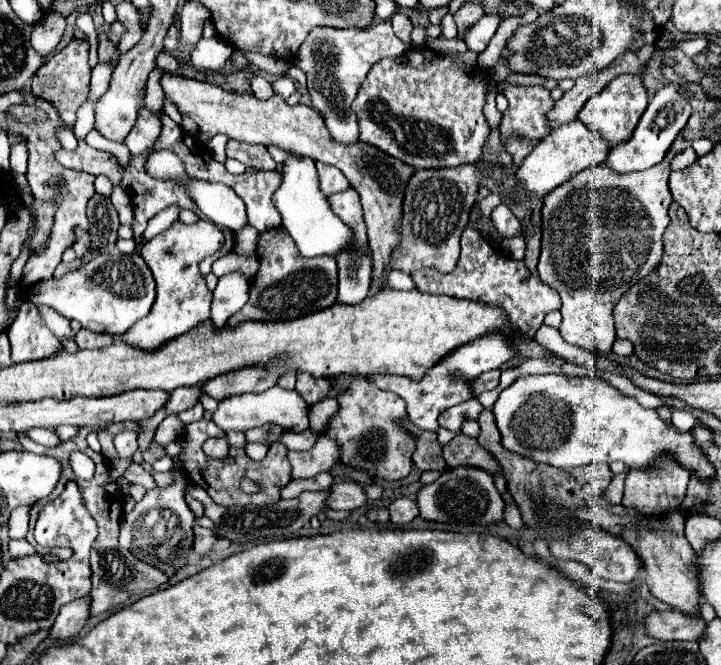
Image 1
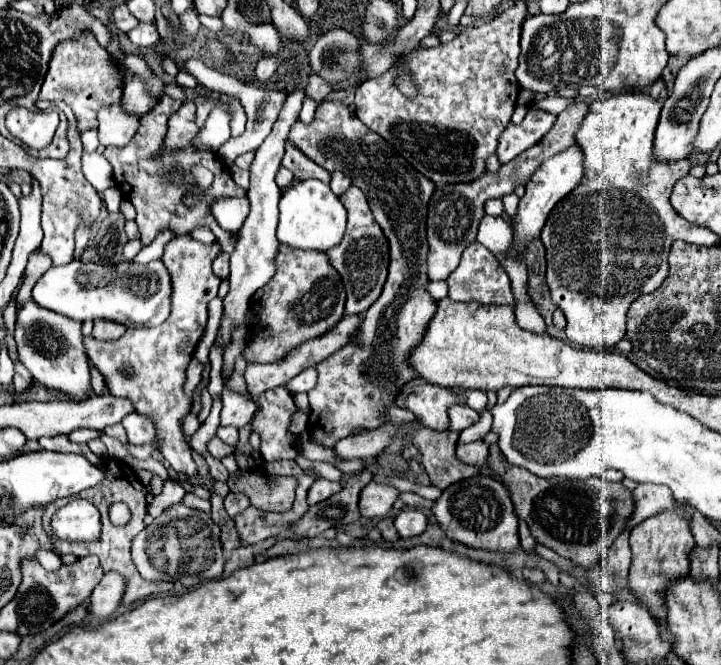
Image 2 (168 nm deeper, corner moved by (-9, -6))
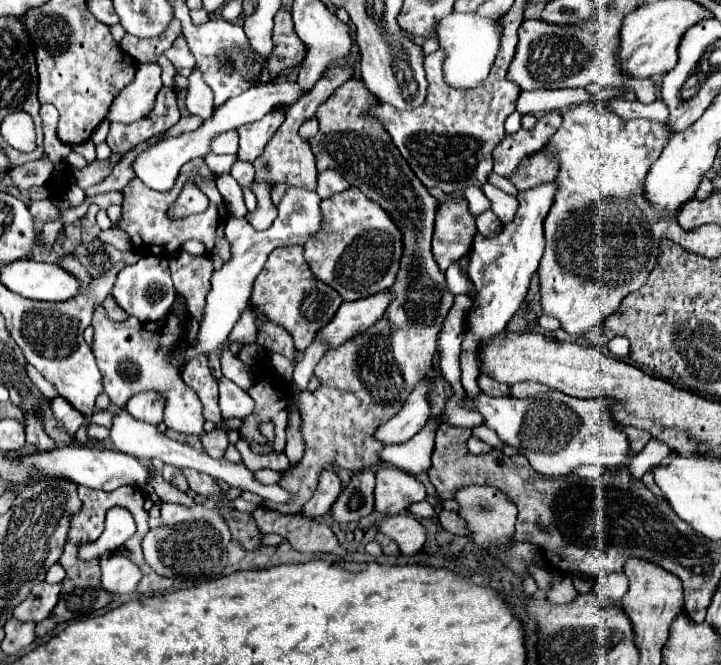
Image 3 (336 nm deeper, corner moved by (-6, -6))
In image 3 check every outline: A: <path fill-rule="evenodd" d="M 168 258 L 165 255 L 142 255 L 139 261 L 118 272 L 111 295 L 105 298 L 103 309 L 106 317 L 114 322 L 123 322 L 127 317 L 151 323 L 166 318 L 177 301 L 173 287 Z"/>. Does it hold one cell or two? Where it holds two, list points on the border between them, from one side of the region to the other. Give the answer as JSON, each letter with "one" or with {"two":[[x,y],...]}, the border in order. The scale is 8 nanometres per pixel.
{"A":{"two":[[109,295],[118,305],[128,316]]}}

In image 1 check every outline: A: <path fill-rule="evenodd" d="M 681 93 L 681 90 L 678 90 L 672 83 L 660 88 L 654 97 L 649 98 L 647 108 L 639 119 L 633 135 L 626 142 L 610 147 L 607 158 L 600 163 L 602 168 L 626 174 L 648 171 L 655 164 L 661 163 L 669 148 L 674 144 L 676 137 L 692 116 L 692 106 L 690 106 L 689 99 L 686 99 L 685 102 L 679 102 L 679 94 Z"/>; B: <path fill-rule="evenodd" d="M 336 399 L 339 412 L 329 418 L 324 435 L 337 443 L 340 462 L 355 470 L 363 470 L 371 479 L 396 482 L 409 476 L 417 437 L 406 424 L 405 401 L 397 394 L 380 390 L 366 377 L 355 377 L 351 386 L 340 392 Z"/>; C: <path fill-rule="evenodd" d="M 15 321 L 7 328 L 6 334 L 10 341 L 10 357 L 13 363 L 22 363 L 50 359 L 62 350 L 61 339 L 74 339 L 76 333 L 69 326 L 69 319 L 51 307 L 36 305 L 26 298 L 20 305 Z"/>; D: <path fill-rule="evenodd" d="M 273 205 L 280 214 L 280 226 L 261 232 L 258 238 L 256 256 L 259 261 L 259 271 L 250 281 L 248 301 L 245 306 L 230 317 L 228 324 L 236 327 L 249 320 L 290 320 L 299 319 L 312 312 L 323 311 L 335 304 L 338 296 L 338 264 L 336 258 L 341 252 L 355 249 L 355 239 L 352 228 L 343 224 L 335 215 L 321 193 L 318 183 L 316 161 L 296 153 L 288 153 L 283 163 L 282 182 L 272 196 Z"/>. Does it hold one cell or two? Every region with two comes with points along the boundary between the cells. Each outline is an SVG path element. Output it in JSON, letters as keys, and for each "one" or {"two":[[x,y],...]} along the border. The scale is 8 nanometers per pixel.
{"A":"one","B":"one","C":{"two":[[37,305],[36,307],[42,322],[59,341]]},"D":{"two":[[281,224],[294,241],[296,248],[303,255],[307,257],[330,255],[335,258]]}}

